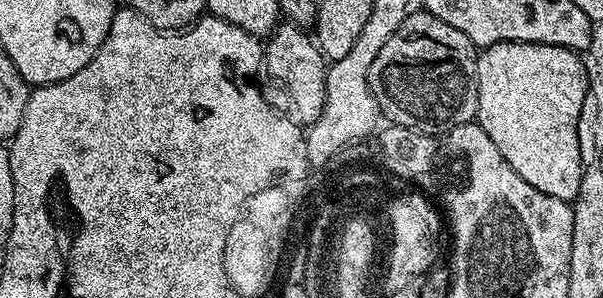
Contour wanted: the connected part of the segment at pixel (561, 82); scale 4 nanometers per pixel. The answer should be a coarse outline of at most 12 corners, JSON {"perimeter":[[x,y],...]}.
{"perimeter":[[478,53],[477,123],[541,194],[574,201],[584,57]]}

